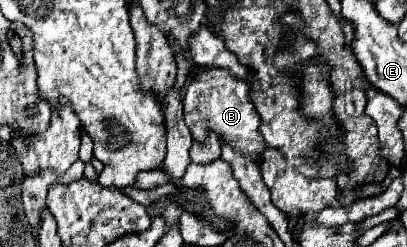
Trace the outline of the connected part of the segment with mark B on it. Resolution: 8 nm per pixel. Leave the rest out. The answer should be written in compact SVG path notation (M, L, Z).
M203 68L195 70L195 80L189 82L183 98L183 118L195 140L207 138L207 130L213 130L219 138L239 150L243 156L261 156L263 138L259 134L259 116L249 100L249 84L231 76L223 68Z

